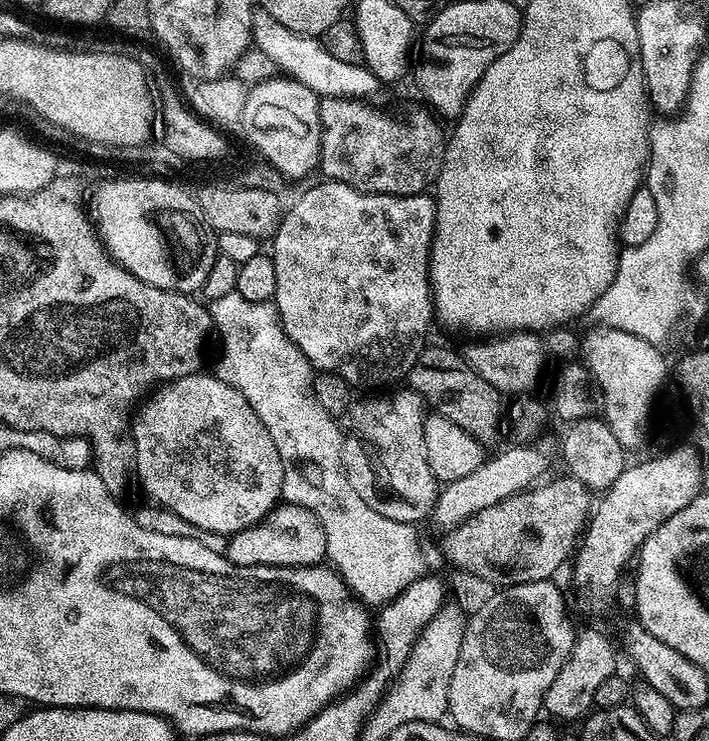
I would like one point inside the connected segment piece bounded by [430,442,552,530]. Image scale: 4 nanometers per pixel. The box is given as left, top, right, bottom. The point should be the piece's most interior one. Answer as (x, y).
(510, 472)

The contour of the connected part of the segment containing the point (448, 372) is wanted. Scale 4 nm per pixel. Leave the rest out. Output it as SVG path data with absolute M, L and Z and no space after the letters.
M425 346L418 362L406 377L410 388L419 394L439 415L450 418L454 426L462 426L480 444L491 446L500 436L500 420L506 416L506 400L486 378L482 378L464 362L463 355L452 348Z

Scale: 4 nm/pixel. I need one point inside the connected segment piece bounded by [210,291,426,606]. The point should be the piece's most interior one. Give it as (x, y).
(377, 557)

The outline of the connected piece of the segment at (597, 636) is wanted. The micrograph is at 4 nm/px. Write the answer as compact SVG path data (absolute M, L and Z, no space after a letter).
M596 630L575 635L570 654L544 695L543 711L560 720L581 719L592 707L596 690L606 678L617 675L616 658L606 637Z

